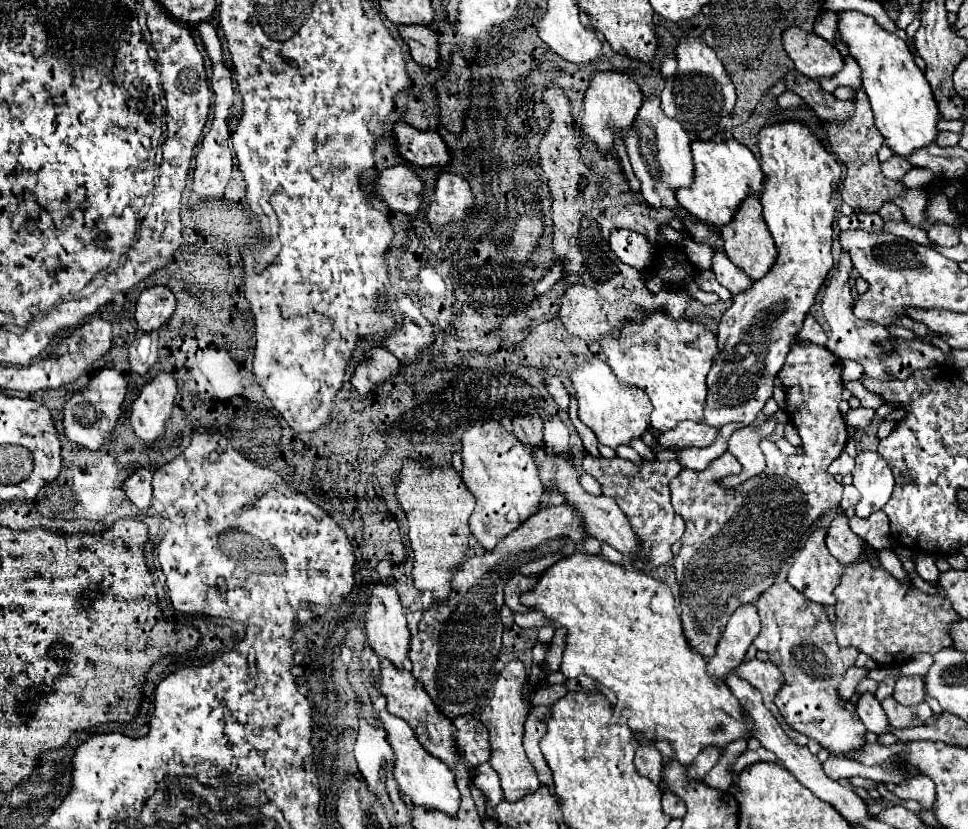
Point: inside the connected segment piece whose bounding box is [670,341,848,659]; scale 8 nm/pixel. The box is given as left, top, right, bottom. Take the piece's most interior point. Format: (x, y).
(736, 540)

